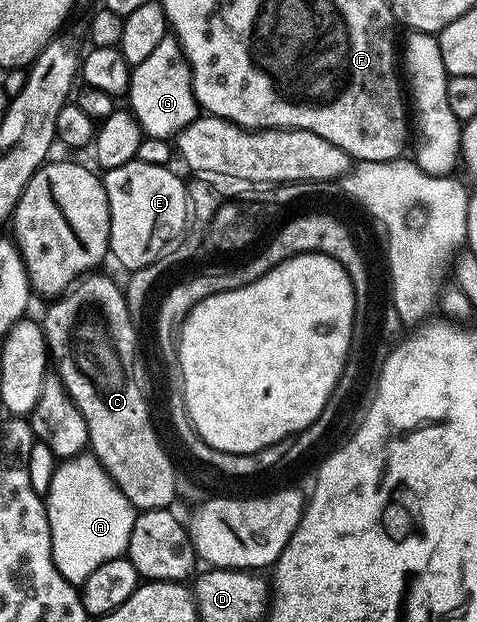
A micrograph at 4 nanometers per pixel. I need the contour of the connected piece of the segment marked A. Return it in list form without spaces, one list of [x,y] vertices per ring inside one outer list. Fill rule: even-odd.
[[[83,452],[58,464],[50,478],[50,491],[44,501],[48,528],[52,532],[52,560],[64,580],[80,584],[100,564],[125,555],[136,507],[120,492],[109,472],[93,453]]]

